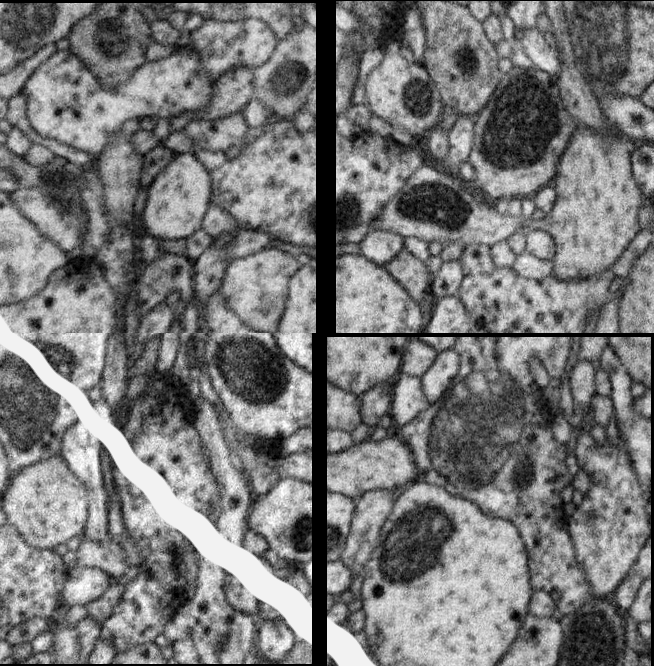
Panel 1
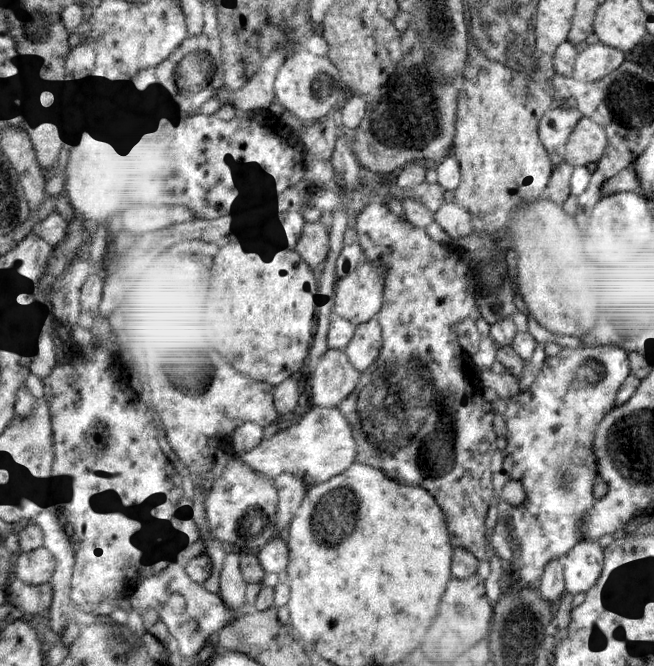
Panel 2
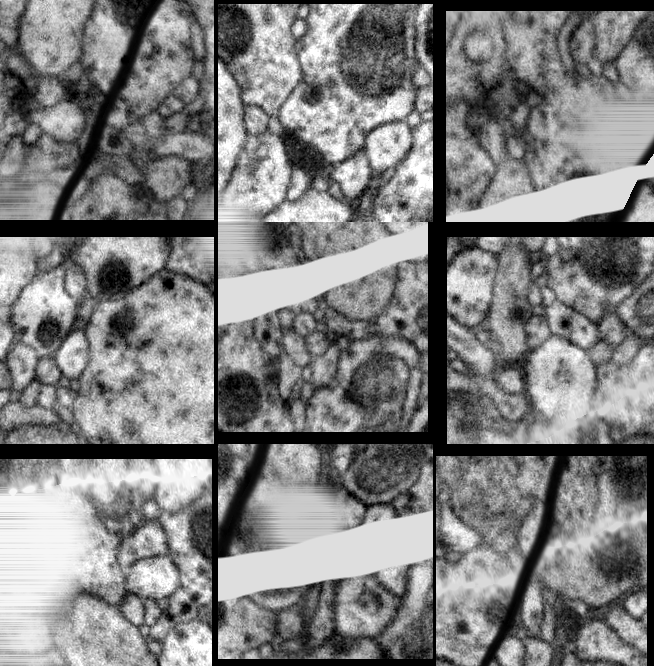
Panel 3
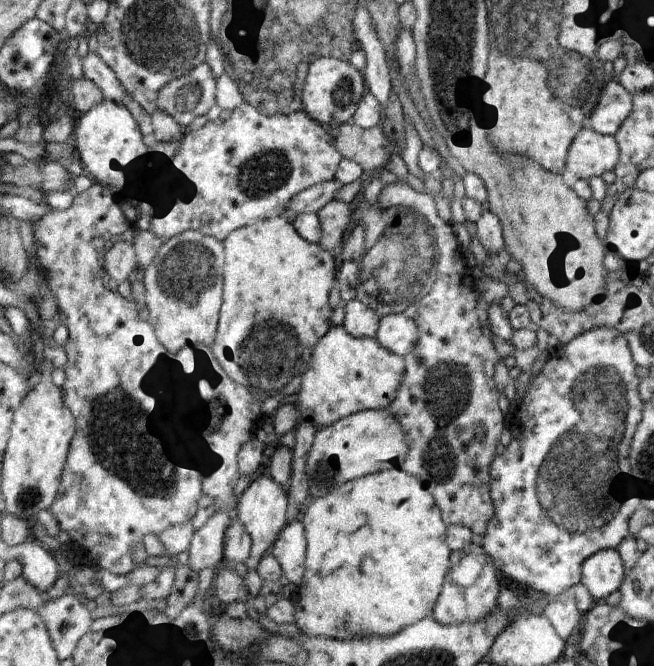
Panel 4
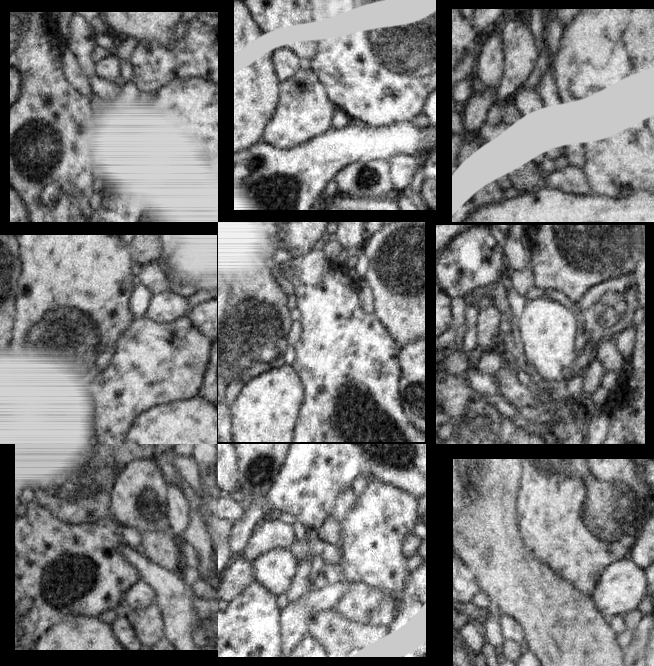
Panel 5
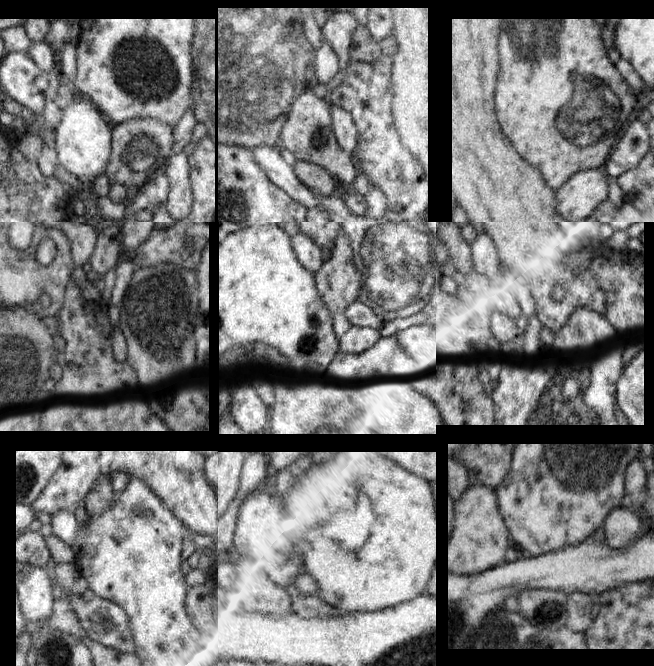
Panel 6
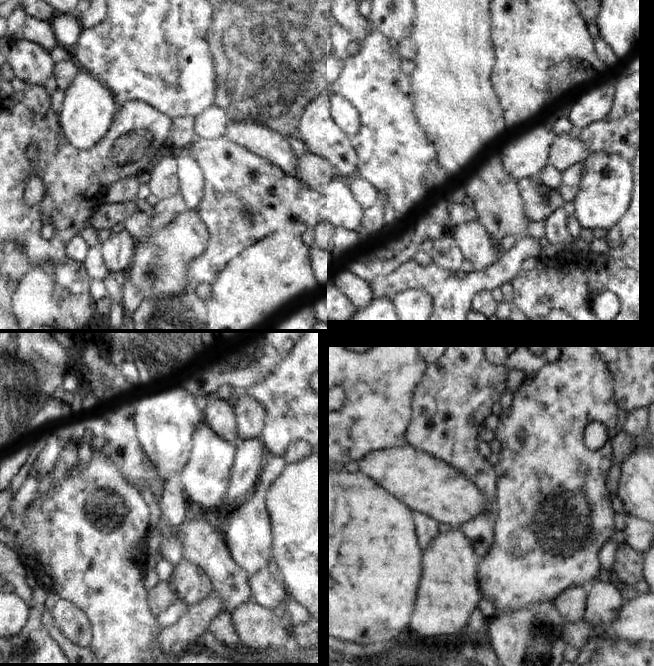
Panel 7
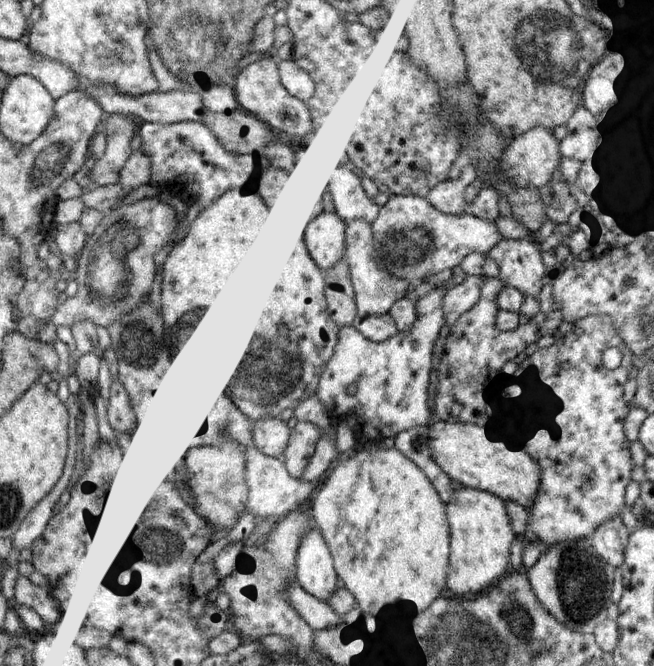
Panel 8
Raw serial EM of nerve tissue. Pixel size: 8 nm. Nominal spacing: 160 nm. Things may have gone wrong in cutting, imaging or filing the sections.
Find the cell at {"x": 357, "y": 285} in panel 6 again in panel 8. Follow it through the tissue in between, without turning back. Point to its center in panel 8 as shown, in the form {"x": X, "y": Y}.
{"x": 342, "y": 304}

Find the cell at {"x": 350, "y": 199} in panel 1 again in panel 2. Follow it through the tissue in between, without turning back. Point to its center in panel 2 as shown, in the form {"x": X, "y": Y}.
{"x": 216, "y": 168}

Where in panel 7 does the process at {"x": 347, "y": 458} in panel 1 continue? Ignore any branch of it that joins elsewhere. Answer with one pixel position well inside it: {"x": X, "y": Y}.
{"x": 429, "y": 486}

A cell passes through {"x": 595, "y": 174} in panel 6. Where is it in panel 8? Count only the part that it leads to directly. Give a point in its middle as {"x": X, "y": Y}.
{"x": 528, "y": 162}

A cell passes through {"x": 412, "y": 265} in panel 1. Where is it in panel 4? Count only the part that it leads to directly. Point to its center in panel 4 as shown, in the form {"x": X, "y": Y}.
{"x": 335, "y": 217}

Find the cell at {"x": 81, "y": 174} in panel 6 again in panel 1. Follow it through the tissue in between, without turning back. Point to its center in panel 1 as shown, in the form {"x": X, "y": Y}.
{"x": 179, "y": 199}

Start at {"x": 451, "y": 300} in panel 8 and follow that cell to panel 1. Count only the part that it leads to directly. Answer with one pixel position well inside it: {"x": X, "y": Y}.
{"x": 438, "y": 381}

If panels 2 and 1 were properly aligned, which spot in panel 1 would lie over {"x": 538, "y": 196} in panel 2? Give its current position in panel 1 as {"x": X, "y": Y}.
{"x": 630, "y": 226}

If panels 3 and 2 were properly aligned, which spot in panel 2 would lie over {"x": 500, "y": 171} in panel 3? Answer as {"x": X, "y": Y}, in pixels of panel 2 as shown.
{"x": 15, "y": 406}

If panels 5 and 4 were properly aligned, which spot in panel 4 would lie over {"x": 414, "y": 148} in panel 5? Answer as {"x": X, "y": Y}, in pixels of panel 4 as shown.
{"x": 575, "y": 613}

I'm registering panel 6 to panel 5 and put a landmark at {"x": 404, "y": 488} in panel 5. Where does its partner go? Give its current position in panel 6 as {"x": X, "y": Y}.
{"x": 177, "y": 512}

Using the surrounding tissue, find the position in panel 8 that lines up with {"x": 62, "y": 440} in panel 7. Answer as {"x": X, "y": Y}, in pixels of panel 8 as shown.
{"x": 84, "y": 468}

